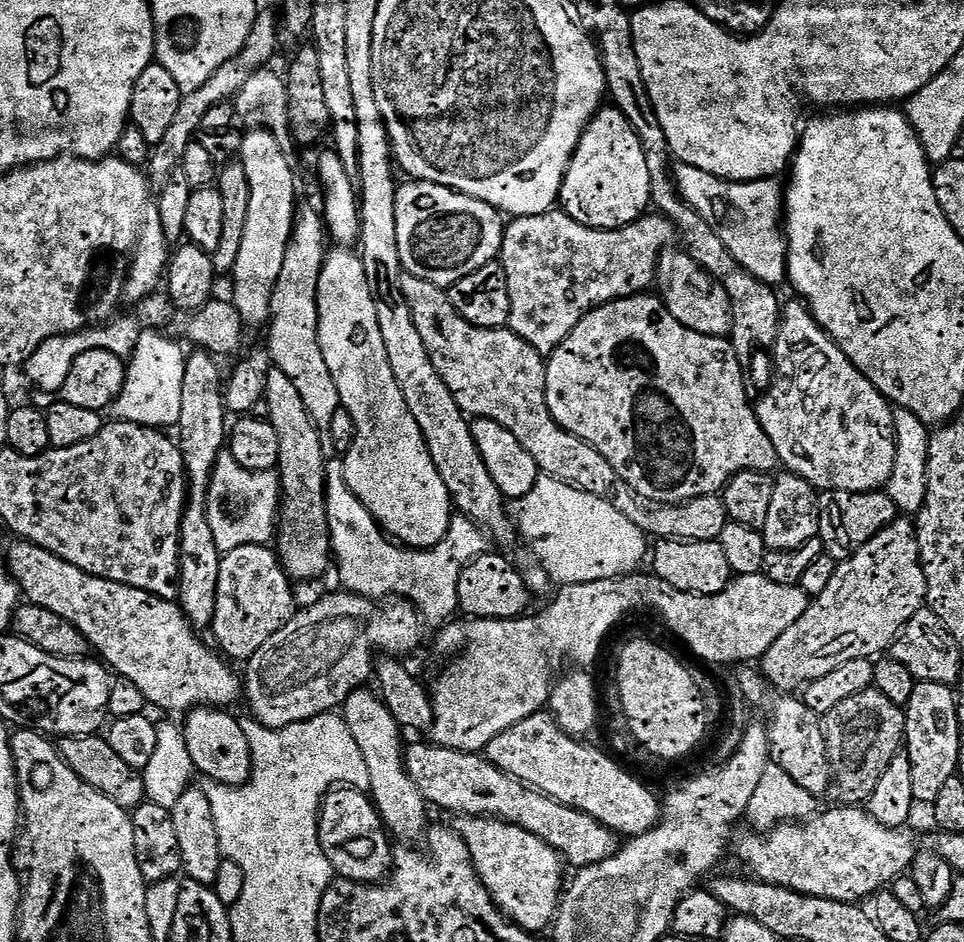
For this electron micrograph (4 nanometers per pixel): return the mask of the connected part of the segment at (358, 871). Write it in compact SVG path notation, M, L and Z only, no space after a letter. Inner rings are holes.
M343 786L332 789L320 804L318 838L326 858L330 858L333 873L341 880L379 884L394 867L393 841L367 791Z

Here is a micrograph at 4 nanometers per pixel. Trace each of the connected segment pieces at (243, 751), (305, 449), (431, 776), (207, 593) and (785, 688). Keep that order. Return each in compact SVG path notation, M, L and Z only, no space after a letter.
M209 708L193 709L183 721L182 731L186 750L197 773L209 776L209 781L218 784L239 786L248 783L252 776L252 755L246 742L243 723L235 720L229 711Z
M275 366L268 368L268 381L263 399L270 406L268 421L272 423L274 431L278 434L278 450L280 451L280 463L278 465L280 491L282 493L282 519L278 524L280 562L284 566L284 571L293 581L316 580L327 568L330 568L330 557L332 556L332 540L328 536L330 519L330 513L328 513L328 472L324 469L326 444L322 439L322 433L307 412L306 404L302 402L302 394L298 394L294 382L290 378L286 378L286 374L282 374L280 368Z
M431 742L407 745L404 765L418 790L429 805L437 804L448 812L460 812L461 817L482 816L517 824L530 834L542 838L559 852L573 869L590 868L606 862L618 851L617 833L599 824L590 814L582 814L554 798L544 796L523 784L518 778L498 770L483 755L475 752L459 752L439 747Z
M203 350L193 351L187 357L183 375L182 414L178 425L180 463L184 466L184 474L188 481L188 502L184 506L184 517L180 527L180 595L178 603L184 610L184 617L196 630L207 629L214 618L218 574L222 559L222 553L215 546L213 531L210 530L210 522L207 520L208 487L215 472L215 464L219 460L219 452L226 448L226 441L230 436L230 413L224 407L226 376L223 371L220 373L219 362L221 363L213 353Z
M898 518L890 526L886 526L886 530L882 530L874 538L870 538L870 542L866 542L866 546L862 546L859 550L837 563L834 570L834 578L830 578L830 586L826 586L826 590L822 590L822 594L809 603L806 614L802 614L802 618L798 618L798 622L794 622L794 626L790 626L790 630L786 630L786 634L782 634L782 638L778 638L778 642L774 642L774 646L770 646L770 650L762 657L762 665L764 664L762 675L773 689L779 690L784 694L792 694L811 684L813 680L830 674L830 670L838 670L838 666L842 666L842 662L854 662L855 660L879 657L891 649L893 642L896 641L897 636L906 626L906 622L910 622L910 618L914 618L914 614L918 614L918 610L925 607L927 598L928 587L926 586L924 567L920 561L918 542L916 541L916 525L911 519Z

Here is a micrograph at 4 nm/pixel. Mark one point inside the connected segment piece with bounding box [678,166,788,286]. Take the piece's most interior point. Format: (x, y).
(748, 215)

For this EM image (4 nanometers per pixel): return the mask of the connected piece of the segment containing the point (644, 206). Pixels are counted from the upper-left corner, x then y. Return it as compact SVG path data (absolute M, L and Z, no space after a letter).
M615 106L601 107L593 116L572 155L568 173L564 175L560 191L559 207L574 222L582 222L587 228L625 228L649 211L652 202L650 166L646 162L646 150L638 138L635 126Z

